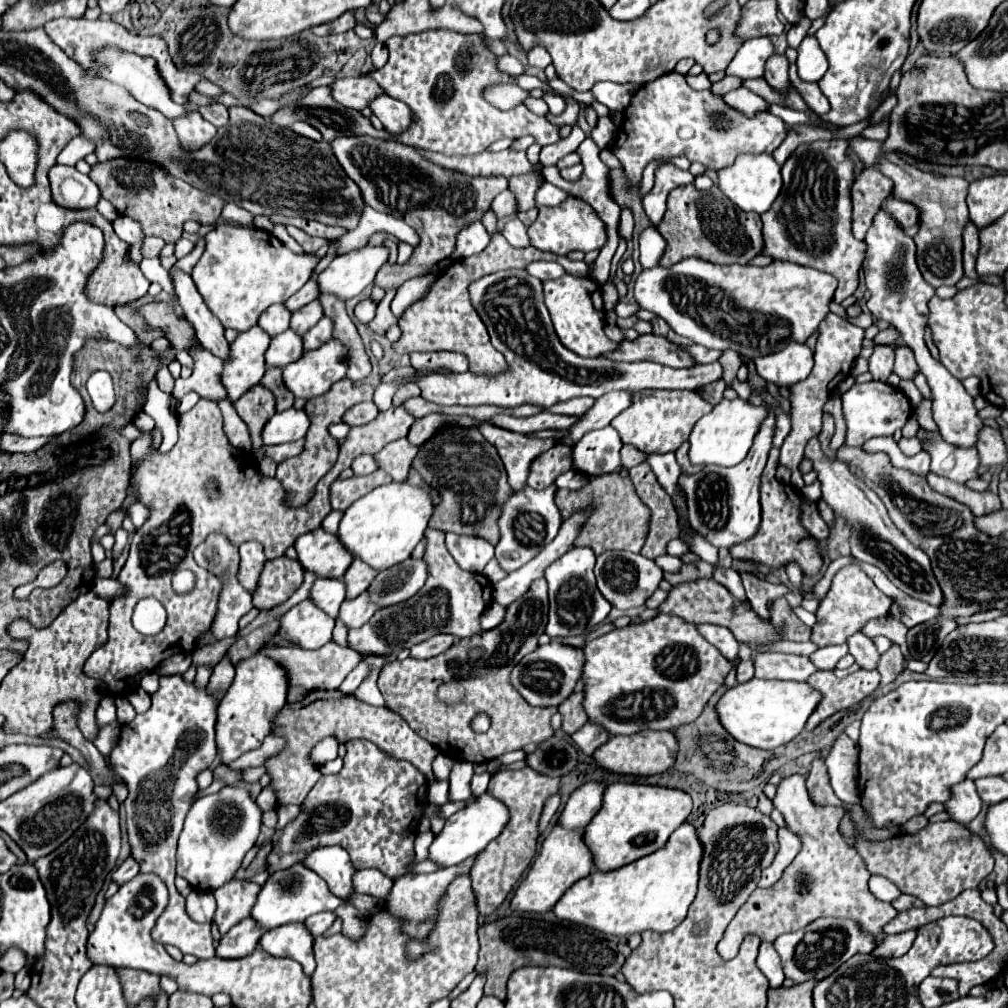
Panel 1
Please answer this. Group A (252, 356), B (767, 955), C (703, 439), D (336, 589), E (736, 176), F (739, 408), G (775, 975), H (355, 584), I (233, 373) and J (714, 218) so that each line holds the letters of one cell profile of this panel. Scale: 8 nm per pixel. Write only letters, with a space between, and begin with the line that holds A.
A I
B G
C F
D
E
H
J

